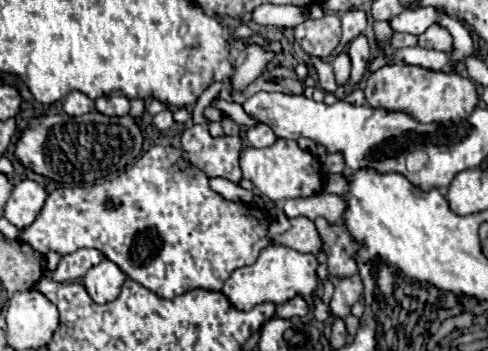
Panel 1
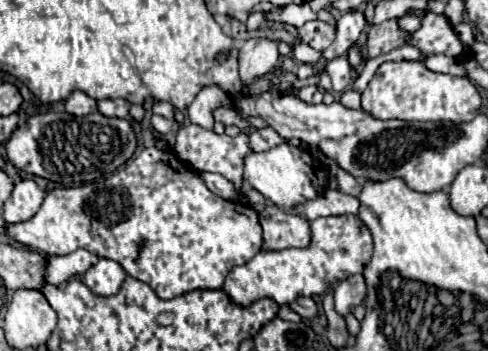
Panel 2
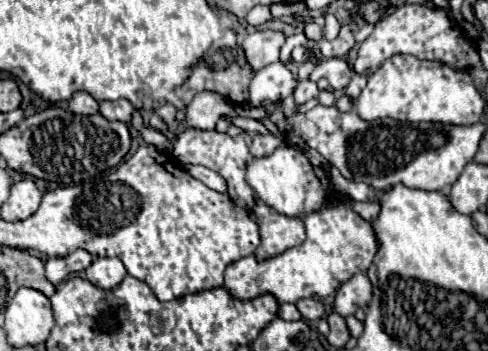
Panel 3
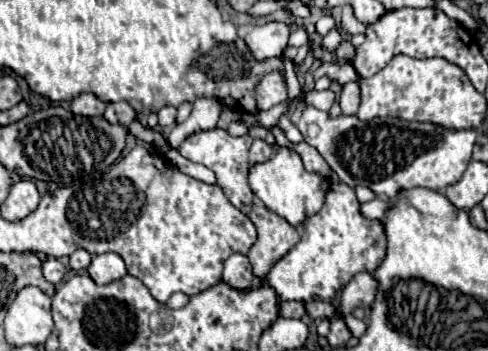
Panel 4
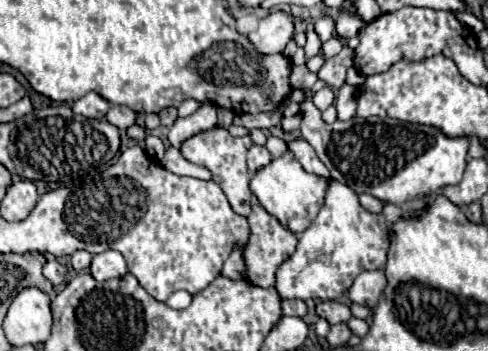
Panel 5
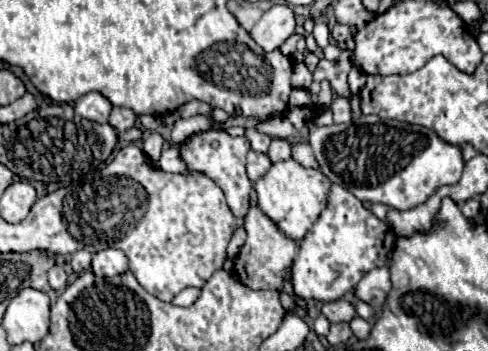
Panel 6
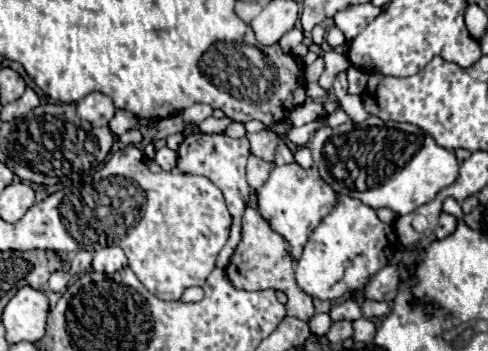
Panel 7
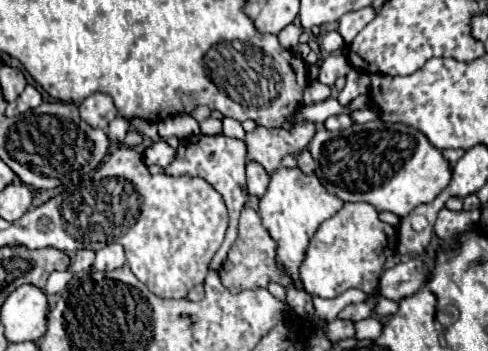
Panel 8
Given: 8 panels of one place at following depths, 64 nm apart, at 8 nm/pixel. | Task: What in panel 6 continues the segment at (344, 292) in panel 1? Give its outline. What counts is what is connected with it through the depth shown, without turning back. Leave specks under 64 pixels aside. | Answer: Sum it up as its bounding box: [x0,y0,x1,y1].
[356,266,392,308]

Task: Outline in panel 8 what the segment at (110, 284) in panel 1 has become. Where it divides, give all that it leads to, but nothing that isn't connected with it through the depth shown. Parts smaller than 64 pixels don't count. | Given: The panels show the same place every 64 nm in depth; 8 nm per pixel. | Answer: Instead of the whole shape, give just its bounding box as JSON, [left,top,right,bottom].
[94,244,126,270]

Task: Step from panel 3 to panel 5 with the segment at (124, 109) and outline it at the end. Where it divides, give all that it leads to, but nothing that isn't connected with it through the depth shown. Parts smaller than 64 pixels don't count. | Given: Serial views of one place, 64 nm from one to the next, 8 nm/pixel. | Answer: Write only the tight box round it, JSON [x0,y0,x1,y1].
[106,106,136,130]

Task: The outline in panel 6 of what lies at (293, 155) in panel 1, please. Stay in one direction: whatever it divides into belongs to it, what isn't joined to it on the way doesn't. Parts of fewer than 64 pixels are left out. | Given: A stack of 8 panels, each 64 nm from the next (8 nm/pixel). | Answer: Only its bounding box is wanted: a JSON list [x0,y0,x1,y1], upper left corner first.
[254,158,330,242]

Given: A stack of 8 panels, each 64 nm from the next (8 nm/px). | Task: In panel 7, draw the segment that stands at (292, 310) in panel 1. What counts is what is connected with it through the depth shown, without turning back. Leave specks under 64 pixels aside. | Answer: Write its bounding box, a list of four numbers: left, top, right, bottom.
[328,300,364,322]

